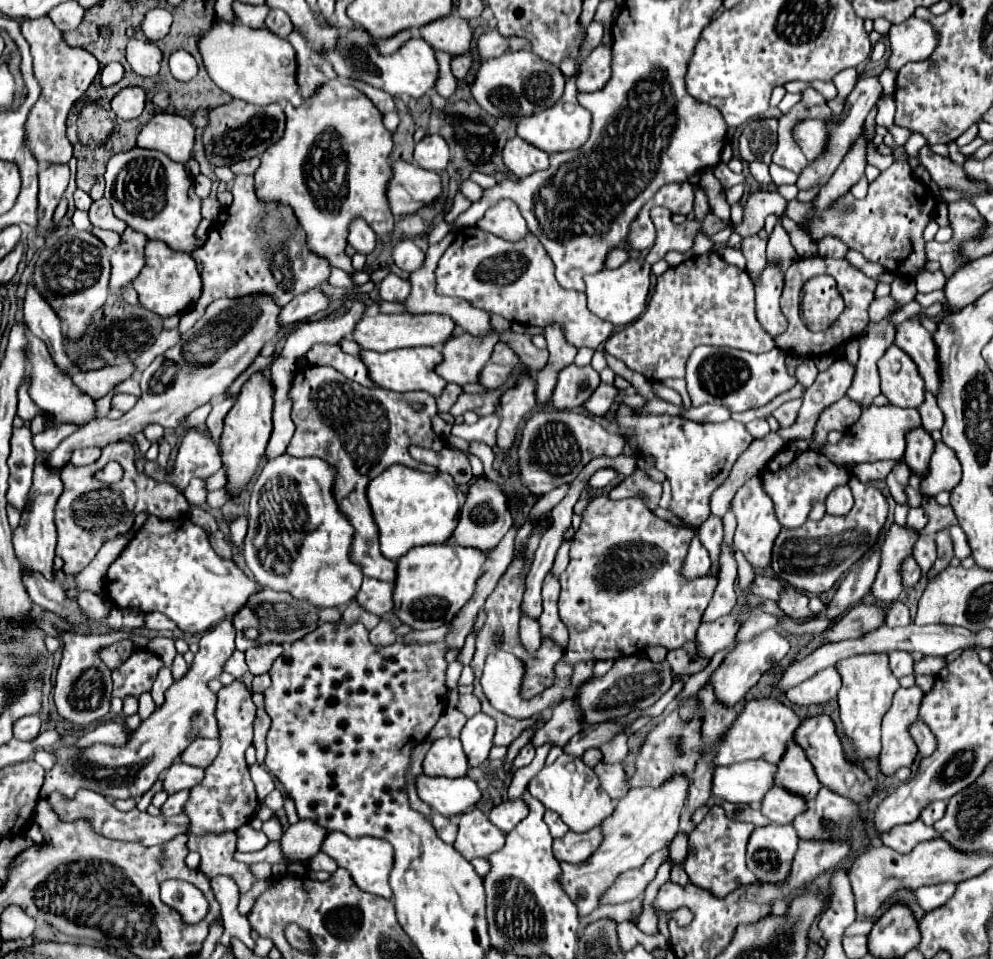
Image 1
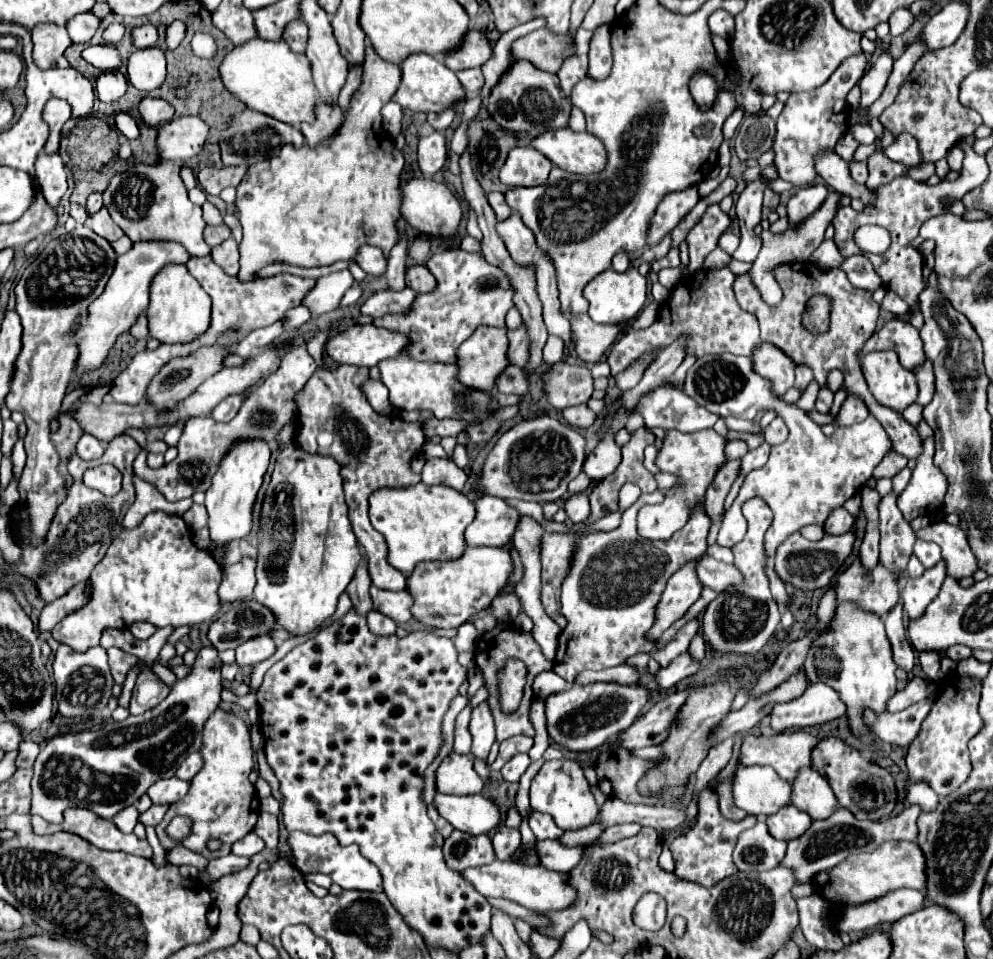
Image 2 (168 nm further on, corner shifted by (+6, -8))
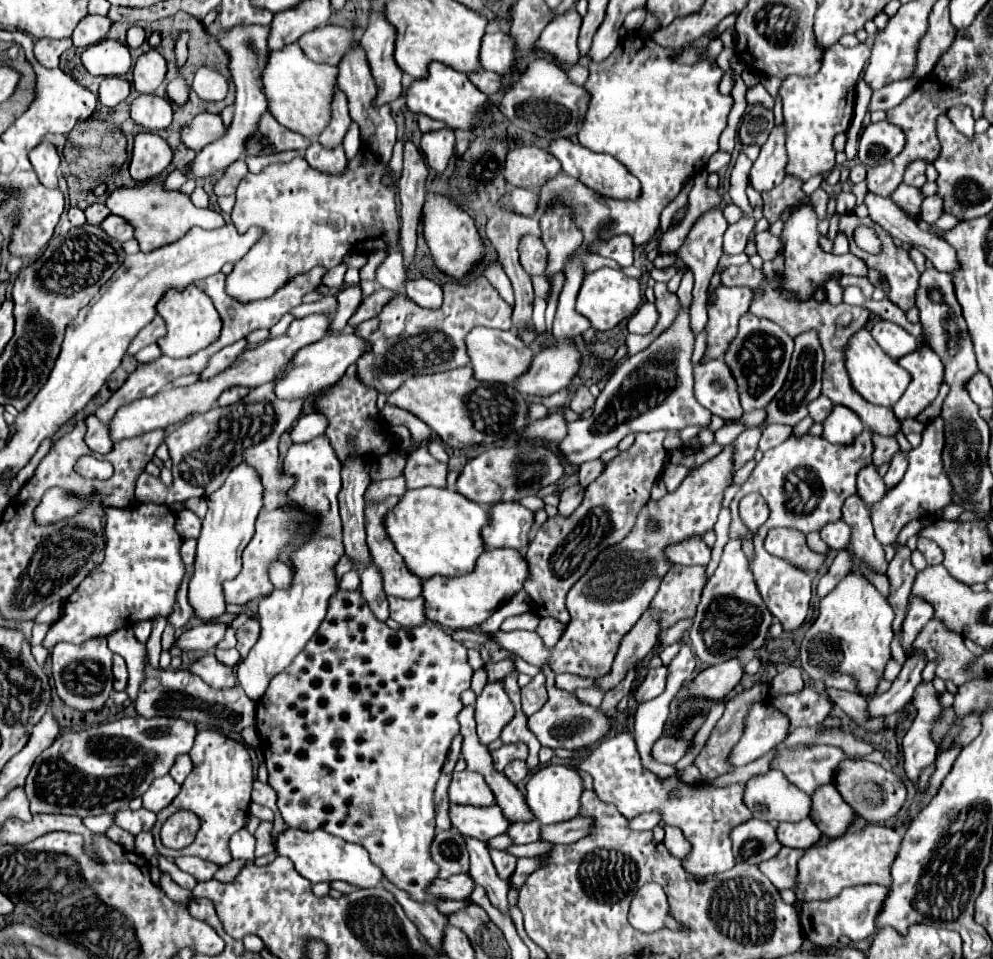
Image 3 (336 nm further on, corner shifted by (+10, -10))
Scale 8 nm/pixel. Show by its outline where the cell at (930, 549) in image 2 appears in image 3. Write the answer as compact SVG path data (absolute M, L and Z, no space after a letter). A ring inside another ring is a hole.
M920 537L920 539L918 539L918 551L924 555L924 559L926 559L928 565L938 565L938 563L942 563L942 559L944 559L940 547L938 547L934 541L930 541L930 539L922 539L922 537Z

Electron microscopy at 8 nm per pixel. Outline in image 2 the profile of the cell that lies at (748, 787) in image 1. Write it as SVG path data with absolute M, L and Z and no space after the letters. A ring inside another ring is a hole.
M752 765L752 767L740 767L734 775L734 803L736 807L744 809L752 815L772 815L778 813L784 805L790 805L792 785L778 777L778 773L772 767Z

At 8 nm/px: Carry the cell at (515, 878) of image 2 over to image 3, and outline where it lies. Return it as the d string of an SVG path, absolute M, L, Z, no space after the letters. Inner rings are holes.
M468 873L452 875L448 879L436 879L430 887L430 895L436 895L440 899L468 899L474 887L476 883Z

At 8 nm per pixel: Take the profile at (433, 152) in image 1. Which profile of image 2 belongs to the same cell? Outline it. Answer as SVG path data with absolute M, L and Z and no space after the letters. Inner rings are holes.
M432 131L430 135L420 137L420 143L418 143L420 171L428 177L442 171L442 167L446 163L446 153L448 153L448 145L446 145L444 133Z

